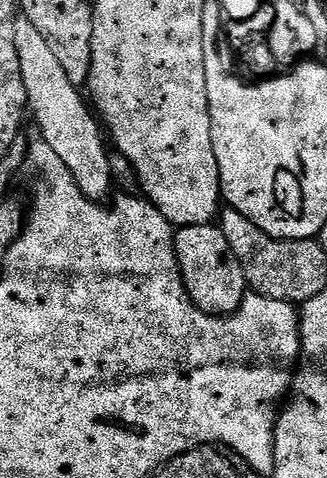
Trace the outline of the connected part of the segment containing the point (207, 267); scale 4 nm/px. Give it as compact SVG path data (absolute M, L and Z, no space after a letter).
M215 223L186 226L176 228L174 235L180 273L194 306L211 316L230 316L233 312L240 311L244 297L249 295L250 289L246 274L220 227Z

